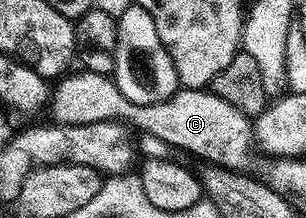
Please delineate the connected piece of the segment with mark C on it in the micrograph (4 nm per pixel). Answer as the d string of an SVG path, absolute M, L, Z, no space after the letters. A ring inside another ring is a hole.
M86 69L80 70L80 75L67 73L54 84L49 95L49 107L51 105L52 120L55 123L68 123L69 125L89 125L90 123L122 123L136 132L152 134L165 141L172 149L180 147L191 155L203 159L207 163L215 163L218 167L228 167L231 171L243 171L246 163L251 159L251 147L253 151L253 123L248 116L242 115L229 101L221 101L215 92L210 89L180 89L173 97L165 101L157 101L149 105L137 105L121 93L121 89L115 84L111 75L93 73Z

